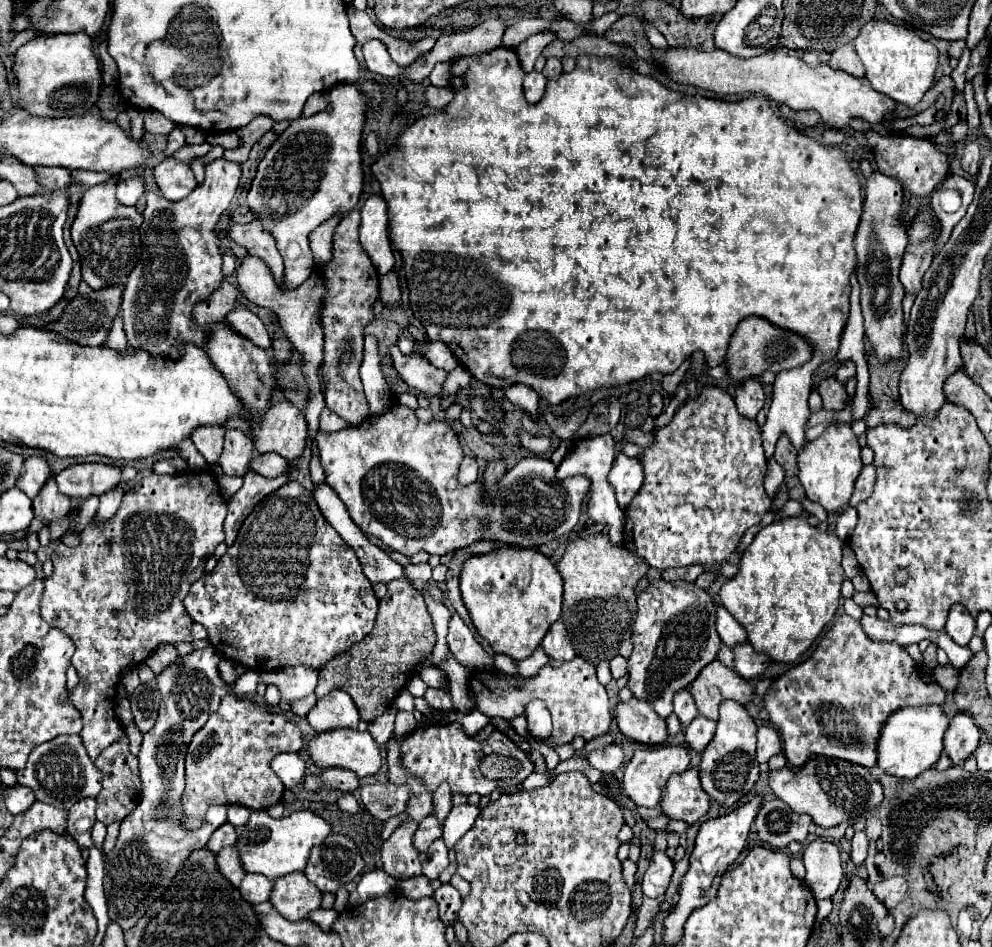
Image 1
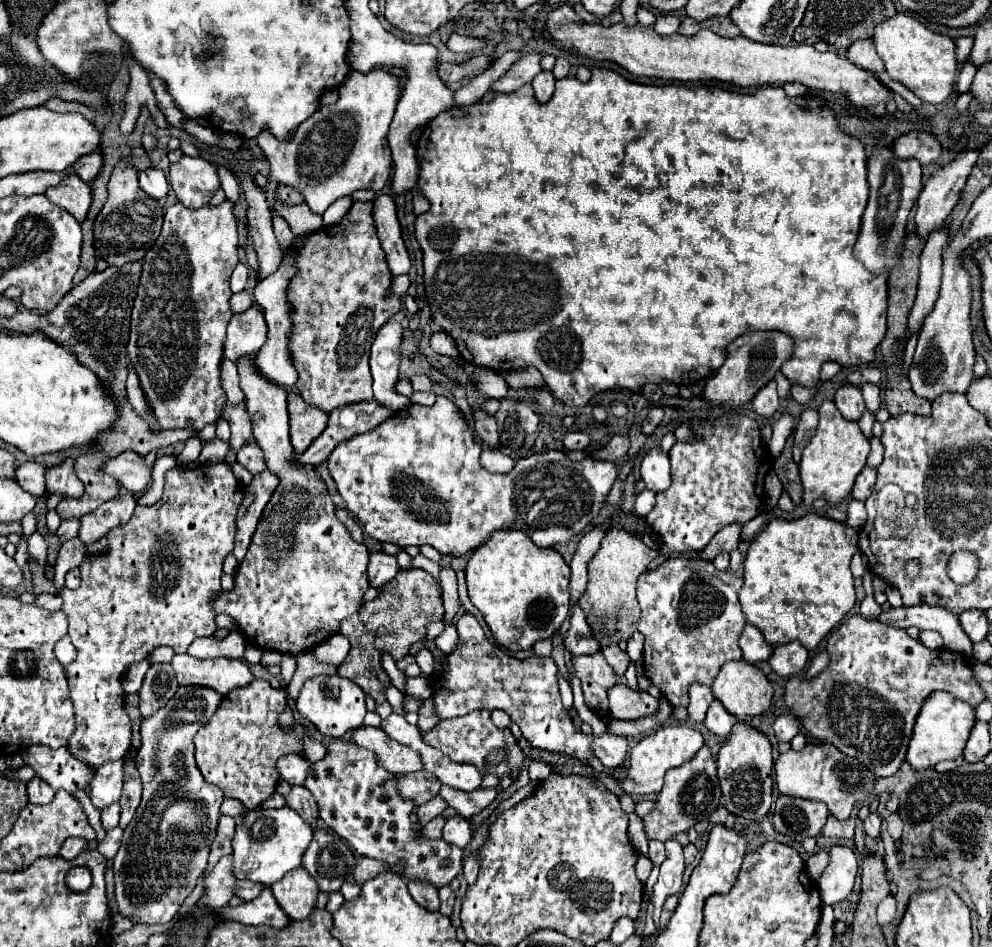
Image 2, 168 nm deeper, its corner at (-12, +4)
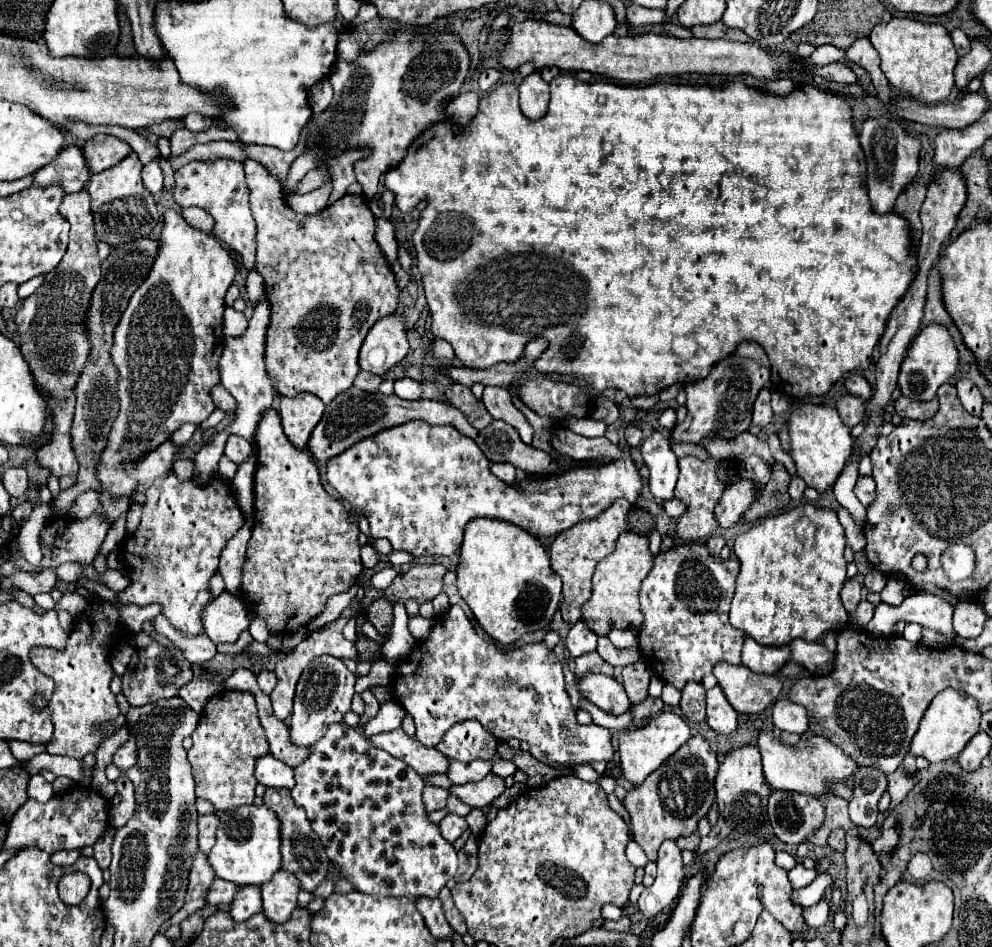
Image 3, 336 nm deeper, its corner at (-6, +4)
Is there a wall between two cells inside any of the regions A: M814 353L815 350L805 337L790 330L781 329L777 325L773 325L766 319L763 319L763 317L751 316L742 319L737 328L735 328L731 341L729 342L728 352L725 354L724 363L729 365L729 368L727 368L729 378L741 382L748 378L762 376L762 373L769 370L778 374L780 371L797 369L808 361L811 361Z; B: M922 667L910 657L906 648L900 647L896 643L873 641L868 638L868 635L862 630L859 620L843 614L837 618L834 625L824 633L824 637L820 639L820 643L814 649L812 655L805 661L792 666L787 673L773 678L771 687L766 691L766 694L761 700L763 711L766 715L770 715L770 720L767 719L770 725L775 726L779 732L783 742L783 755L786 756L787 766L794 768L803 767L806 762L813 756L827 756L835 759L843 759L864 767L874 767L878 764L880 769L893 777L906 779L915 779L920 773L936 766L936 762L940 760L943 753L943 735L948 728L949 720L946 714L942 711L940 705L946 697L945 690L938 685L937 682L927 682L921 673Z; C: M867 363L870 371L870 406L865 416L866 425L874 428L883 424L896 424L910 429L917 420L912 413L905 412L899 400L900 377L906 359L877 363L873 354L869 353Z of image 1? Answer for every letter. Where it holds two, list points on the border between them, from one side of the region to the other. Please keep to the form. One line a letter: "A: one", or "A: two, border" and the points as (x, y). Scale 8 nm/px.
A: one
B: two, border (940, 704), (928, 703), (897, 708), (882, 723), (879, 729), (875, 742), (876, 763)
C: one

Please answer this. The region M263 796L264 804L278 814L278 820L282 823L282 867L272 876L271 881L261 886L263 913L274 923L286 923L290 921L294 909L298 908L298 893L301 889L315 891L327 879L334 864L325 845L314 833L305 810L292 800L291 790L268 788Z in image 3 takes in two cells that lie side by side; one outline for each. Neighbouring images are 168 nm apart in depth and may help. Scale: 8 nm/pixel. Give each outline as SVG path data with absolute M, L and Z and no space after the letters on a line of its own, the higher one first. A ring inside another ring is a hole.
M268 788L263 796L264 804L278 814L278 820L282 823L281 868L296 875L302 890L315 891L316 887L327 879L330 868L334 865L326 852L325 845L314 833L305 810L292 800L291 790Z
M281 868L271 881L261 886L264 915L274 923L290 921L292 912L298 908L298 893L301 889L296 875Z

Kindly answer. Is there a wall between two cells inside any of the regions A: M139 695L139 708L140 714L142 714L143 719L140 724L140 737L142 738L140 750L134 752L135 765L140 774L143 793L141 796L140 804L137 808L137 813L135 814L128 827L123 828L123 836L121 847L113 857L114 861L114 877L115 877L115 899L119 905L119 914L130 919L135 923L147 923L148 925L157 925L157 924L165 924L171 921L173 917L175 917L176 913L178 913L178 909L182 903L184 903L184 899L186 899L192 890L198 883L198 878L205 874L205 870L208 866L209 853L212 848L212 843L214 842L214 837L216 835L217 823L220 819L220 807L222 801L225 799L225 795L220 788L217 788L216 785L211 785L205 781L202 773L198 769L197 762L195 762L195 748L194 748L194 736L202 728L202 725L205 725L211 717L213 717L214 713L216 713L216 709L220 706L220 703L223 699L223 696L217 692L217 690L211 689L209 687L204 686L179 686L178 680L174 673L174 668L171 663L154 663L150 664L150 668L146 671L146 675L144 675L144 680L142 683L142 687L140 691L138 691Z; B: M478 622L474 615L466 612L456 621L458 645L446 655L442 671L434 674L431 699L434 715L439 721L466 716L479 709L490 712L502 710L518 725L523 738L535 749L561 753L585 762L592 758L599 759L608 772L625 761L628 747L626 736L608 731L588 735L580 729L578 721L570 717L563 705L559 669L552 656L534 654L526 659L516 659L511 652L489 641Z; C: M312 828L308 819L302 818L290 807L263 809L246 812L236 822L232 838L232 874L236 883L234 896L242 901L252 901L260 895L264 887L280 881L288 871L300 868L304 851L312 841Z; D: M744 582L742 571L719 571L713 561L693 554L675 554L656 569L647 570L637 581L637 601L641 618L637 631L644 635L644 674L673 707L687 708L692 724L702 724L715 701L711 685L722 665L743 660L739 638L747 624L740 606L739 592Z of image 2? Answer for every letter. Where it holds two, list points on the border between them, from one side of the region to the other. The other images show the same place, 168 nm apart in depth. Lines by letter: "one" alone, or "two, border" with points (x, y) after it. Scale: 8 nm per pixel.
A: two, border (179, 686), (165, 705), (150, 715), (143, 717)
B: one
C: two, border (236, 880), (251, 880), (263, 887)
D: two, border (710, 686), (699, 682), (694, 683), (688, 690), (687, 707)

